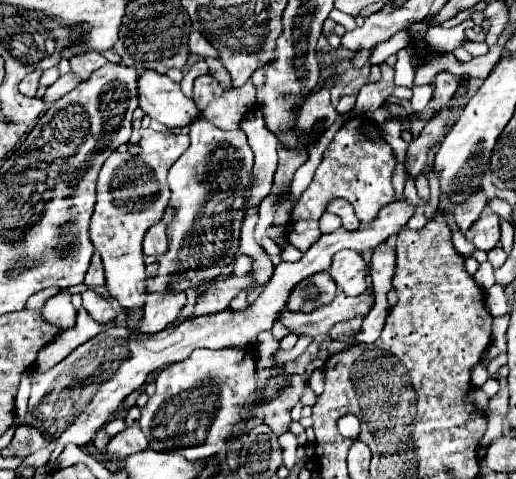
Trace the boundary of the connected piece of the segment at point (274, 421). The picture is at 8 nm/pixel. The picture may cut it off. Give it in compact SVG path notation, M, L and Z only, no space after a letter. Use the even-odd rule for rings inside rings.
M295 374L279 390L279 394L263 406L263 422L277 436L287 432L287 426L291 424L291 408L299 402L303 390L305 390L305 380L303 380L303 376Z

